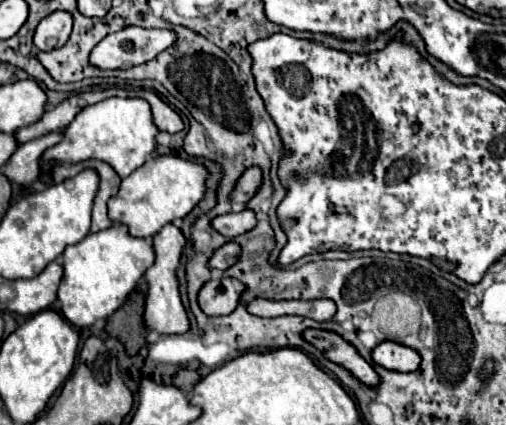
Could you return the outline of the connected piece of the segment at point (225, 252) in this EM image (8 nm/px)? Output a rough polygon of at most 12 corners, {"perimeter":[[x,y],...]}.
{"perimeter":[[227,242],[213,252],[209,268],[227,270],[239,258],[239,246]]}

